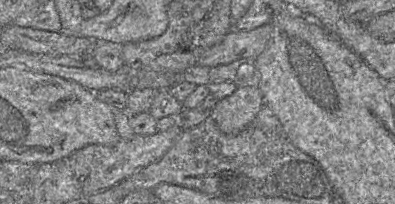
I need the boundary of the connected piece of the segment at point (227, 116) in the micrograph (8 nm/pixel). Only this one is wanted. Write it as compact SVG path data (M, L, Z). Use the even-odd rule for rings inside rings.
M237 87L231 95L216 101L210 117L222 133L235 135L253 121L263 105L258 87Z

